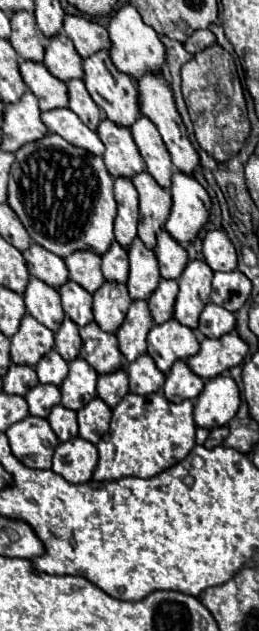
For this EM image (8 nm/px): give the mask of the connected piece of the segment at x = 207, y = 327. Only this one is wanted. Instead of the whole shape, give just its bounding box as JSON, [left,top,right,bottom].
[197,303,235,337]

